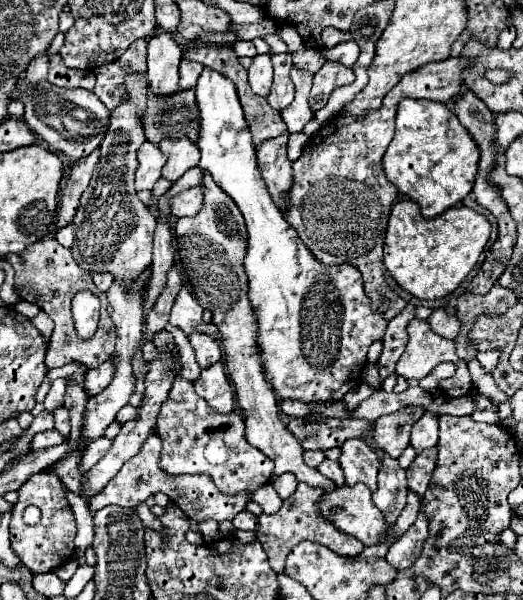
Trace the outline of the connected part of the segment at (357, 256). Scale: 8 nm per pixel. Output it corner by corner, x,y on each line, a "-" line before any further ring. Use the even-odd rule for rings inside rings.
448,58
404,74
404,78
384,96
378,110
370,110
360,118
340,112
310,136
302,156
292,164
294,184
288,190
288,208
282,212
286,222
298,232
318,262
350,264
360,270
366,296
372,300
372,310
380,308
380,294
386,294
386,298
392,300
390,308
384,312
386,320
392,320
406,308
406,302
386,284
386,268
382,262
386,224
398,196
398,190
388,182
382,168
382,158
394,136
396,106
404,96
438,102
452,100
458,94
462,68
466,66
470,66
470,62
462,58

